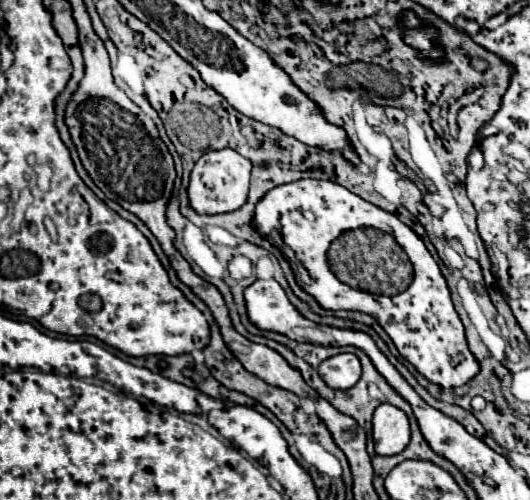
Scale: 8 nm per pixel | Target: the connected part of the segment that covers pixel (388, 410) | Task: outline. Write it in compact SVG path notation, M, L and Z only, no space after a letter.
M384 402L374 410L374 420L372 420L372 438L374 438L374 448L382 456L392 456L402 452L408 442L410 442L410 420L408 416Z

